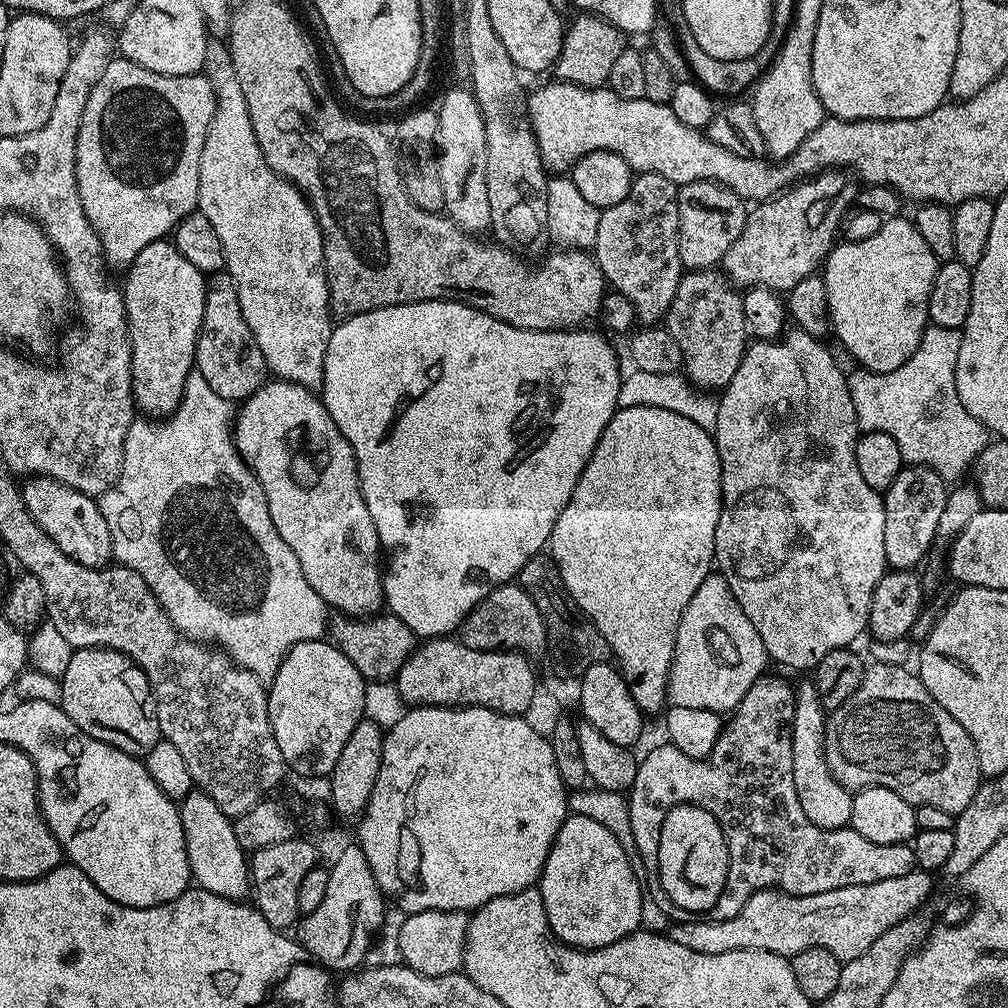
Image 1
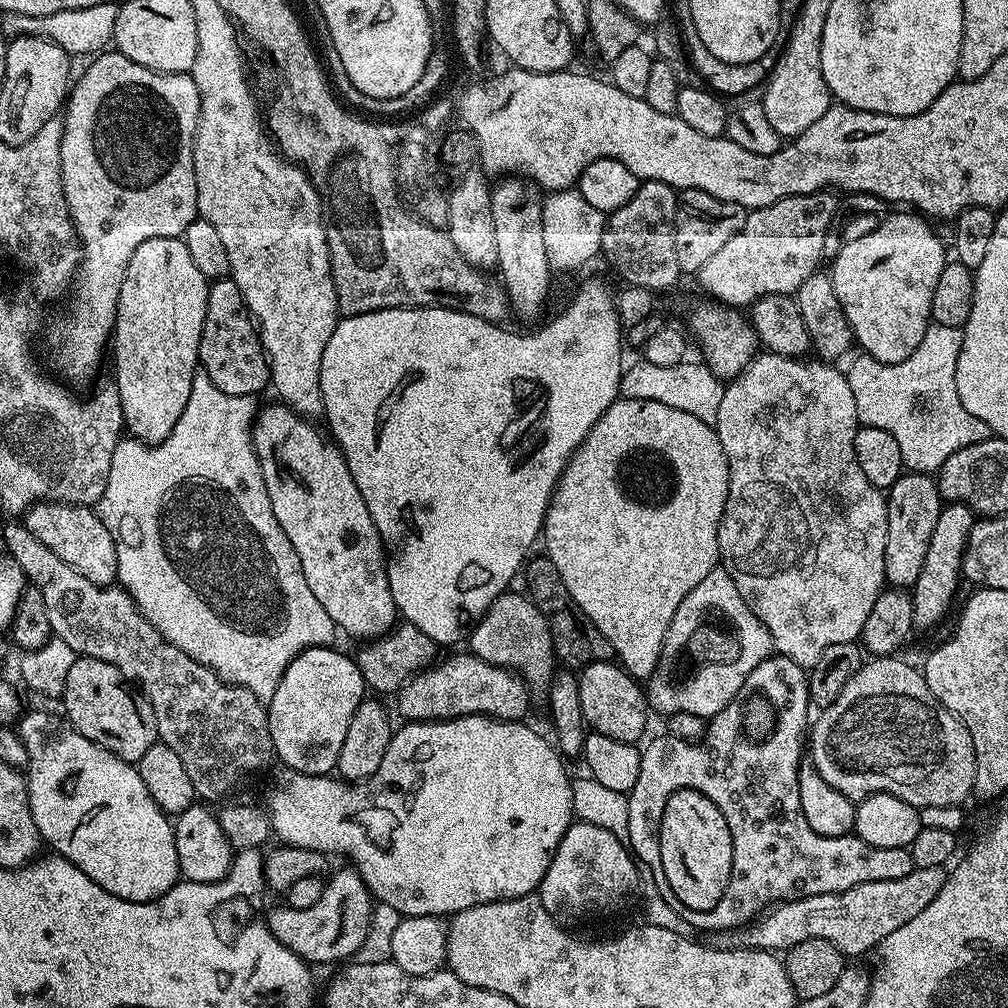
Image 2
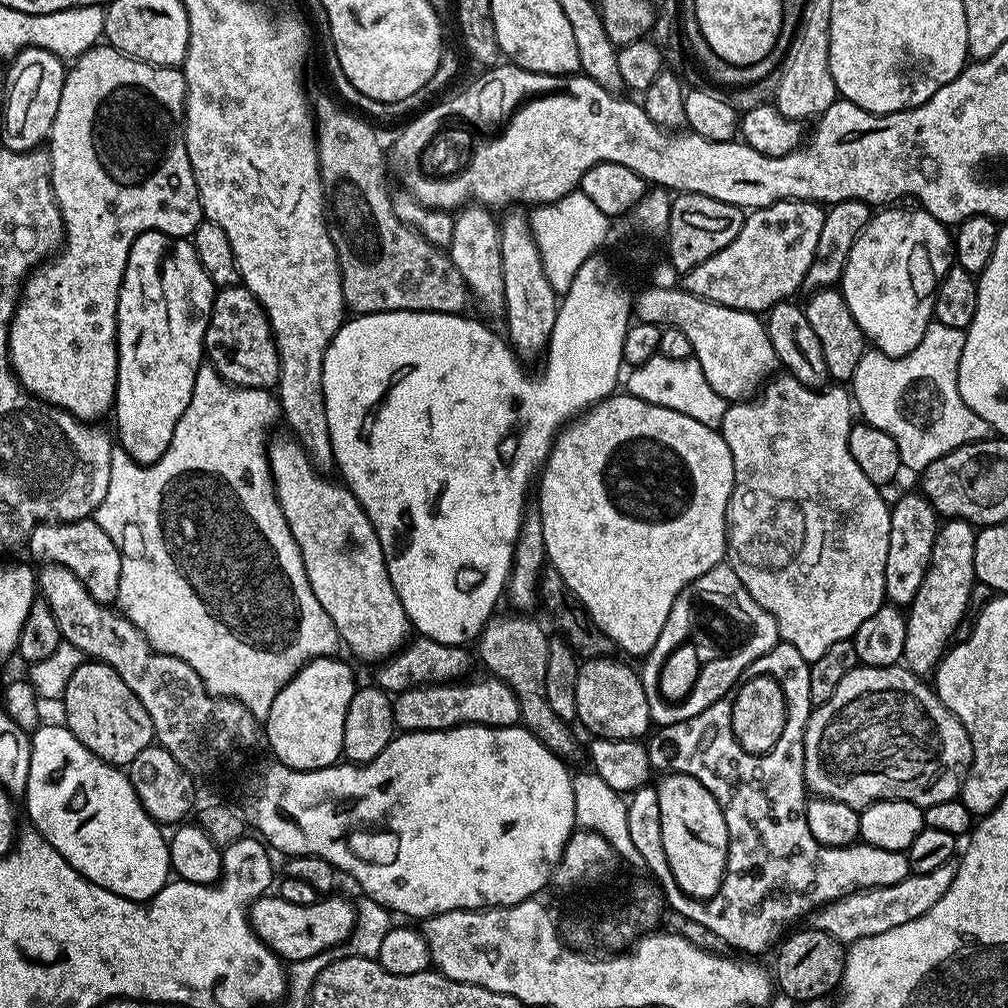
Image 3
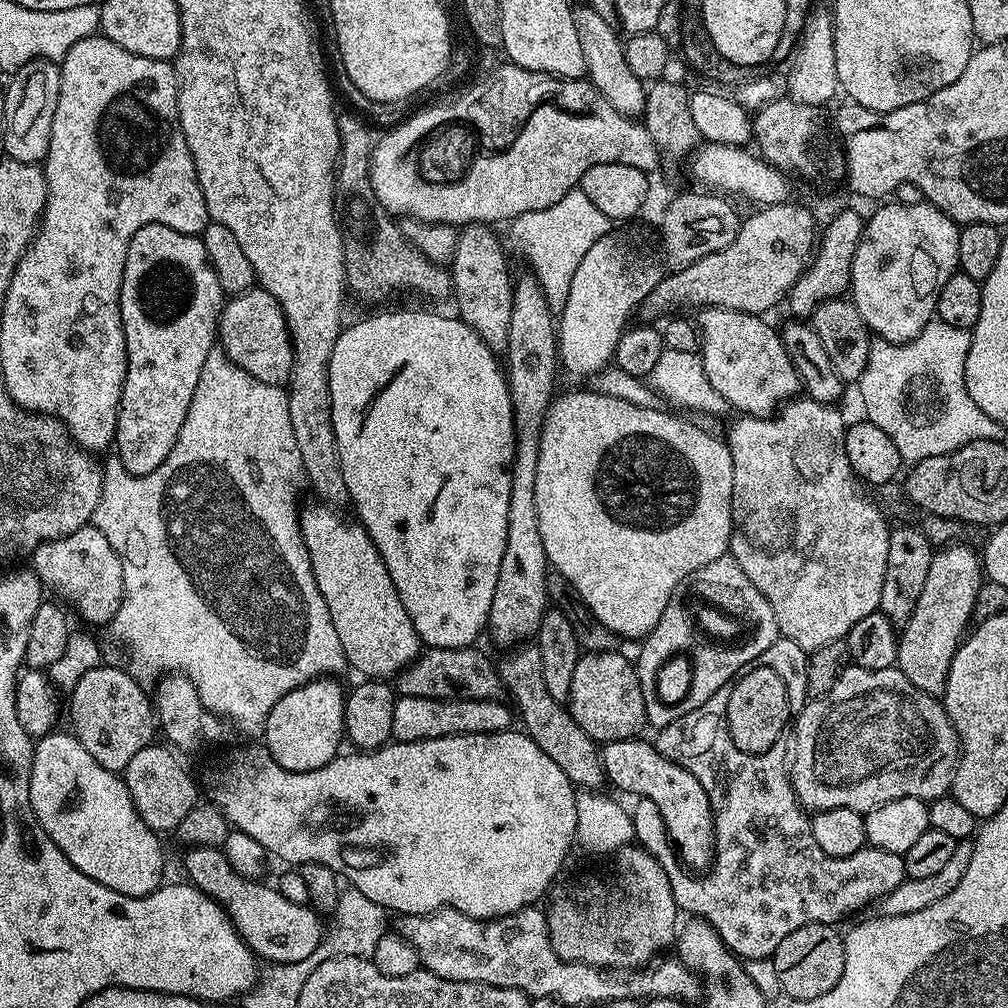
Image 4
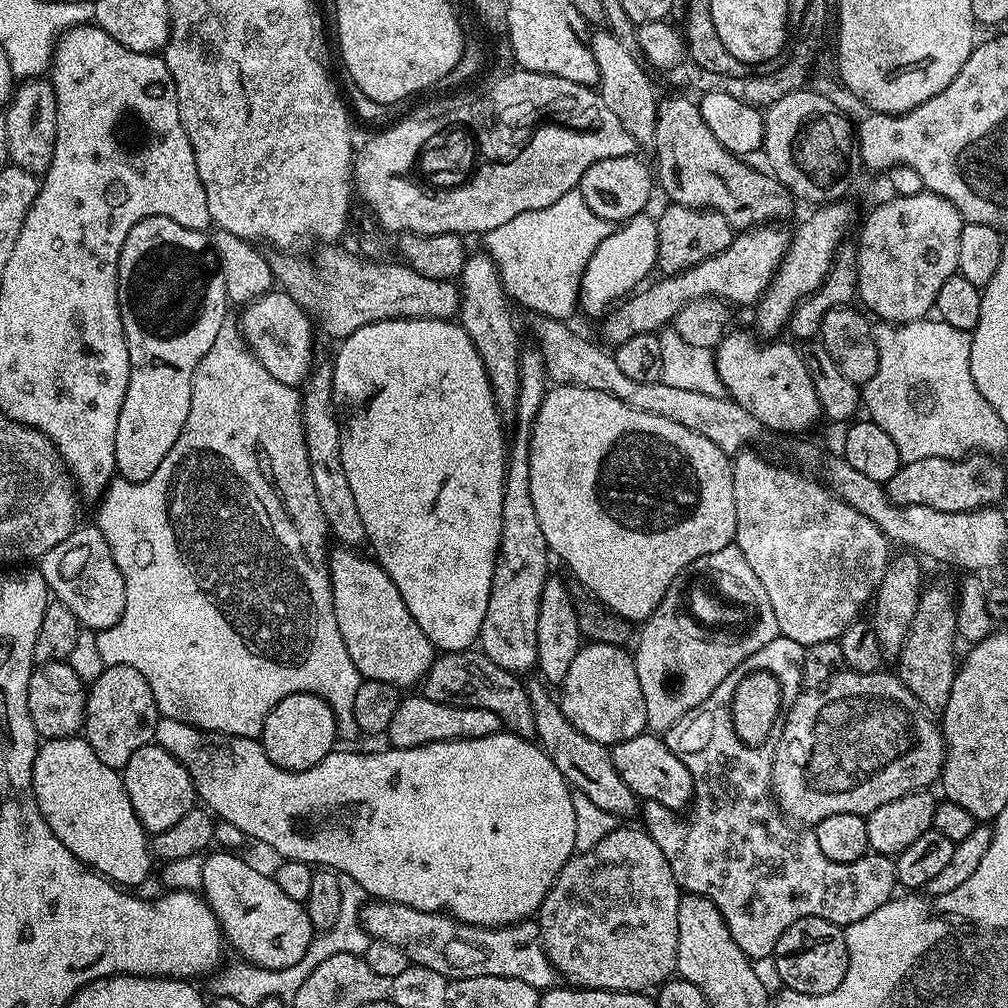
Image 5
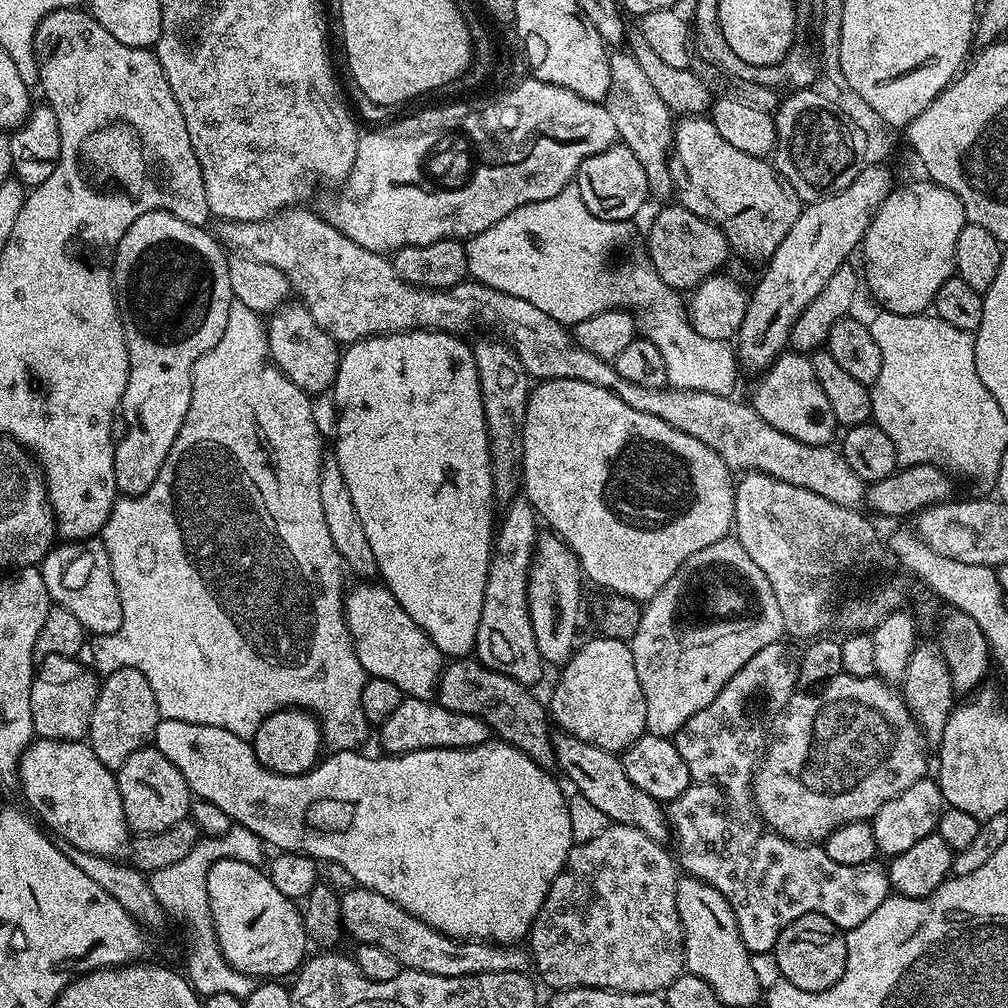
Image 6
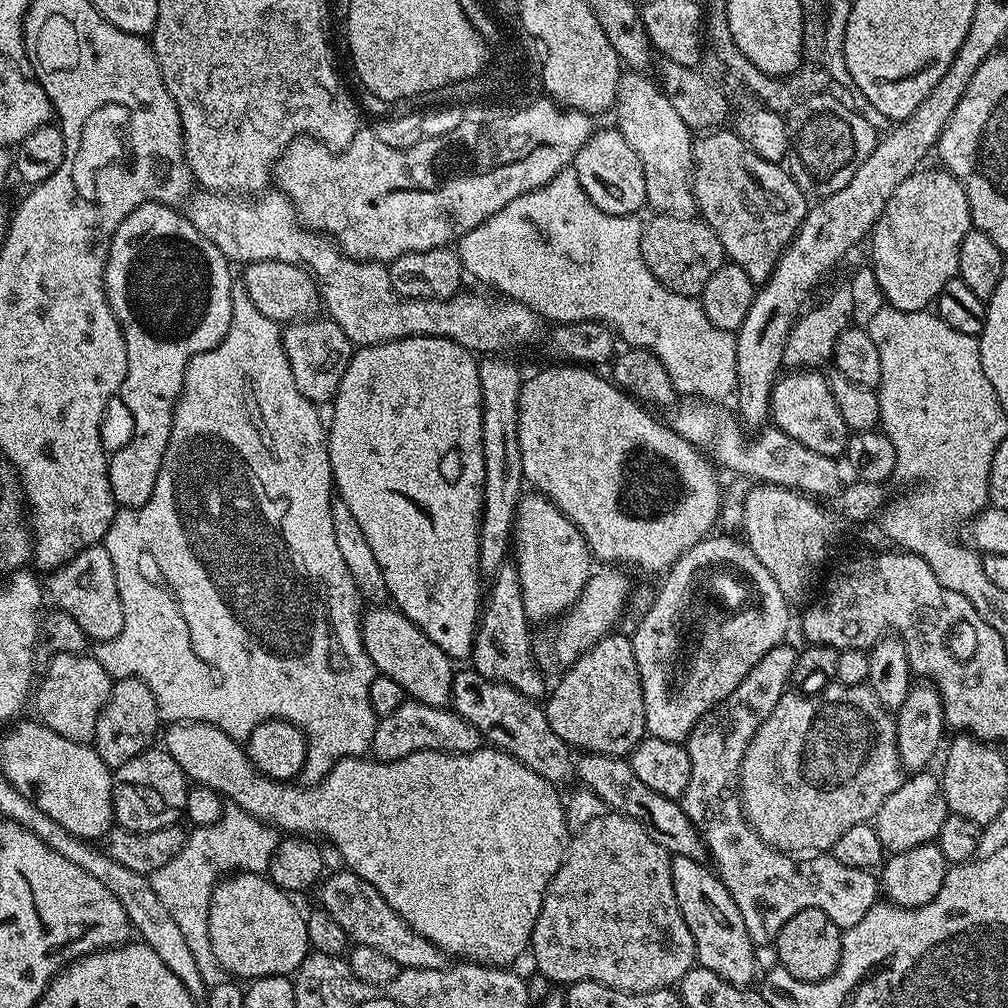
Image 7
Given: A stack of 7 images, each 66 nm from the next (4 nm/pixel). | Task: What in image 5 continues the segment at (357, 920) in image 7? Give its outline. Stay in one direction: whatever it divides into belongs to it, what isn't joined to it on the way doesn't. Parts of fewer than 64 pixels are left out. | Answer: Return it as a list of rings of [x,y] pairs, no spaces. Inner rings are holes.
[[[373,899],[362,909],[364,932],[374,940],[390,942],[406,954],[409,965],[434,970],[434,974],[462,978],[518,978],[526,986],[547,990],[557,983],[558,973],[548,961],[544,943],[540,941],[539,923],[531,919],[519,924],[505,924],[503,928],[480,928],[439,912],[414,910],[405,904],[392,904],[388,900]]]

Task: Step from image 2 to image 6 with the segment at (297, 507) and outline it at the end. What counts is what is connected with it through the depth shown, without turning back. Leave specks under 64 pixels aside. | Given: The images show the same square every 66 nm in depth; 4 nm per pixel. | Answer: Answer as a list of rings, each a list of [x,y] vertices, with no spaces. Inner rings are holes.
[[[383,583],[357,584],[360,584],[357,588],[347,589],[344,598],[344,617],[352,645],[358,654],[358,662],[362,662],[365,673],[369,677],[377,676],[386,678],[386,682],[394,682],[394,686],[398,686],[398,690],[402,690],[405,697],[413,700],[432,700],[440,681],[440,673],[444,671],[446,657],[438,650],[438,646],[434,646],[434,642],[430,642],[430,638],[418,627],[414,618],[410,618],[410,614],[406,614],[402,606],[398,606],[398,598],[394,598],[392,591],[385,588]]]

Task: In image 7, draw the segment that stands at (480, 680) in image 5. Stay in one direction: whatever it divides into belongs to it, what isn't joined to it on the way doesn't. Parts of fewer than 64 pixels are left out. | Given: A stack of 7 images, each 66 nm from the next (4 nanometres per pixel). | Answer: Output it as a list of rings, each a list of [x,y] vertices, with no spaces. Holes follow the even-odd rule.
[[[471,666],[465,668],[465,672],[457,671],[452,677],[451,711],[457,712],[463,720],[470,722],[470,726],[477,728],[481,737],[491,747],[518,758],[518,762],[522,762],[522,766],[530,766],[530,770],[534,770],[534,774],[546,778],[557,786],[563,786],[568,779],[571,781],[574,776],[573,749],[565,744],[562,738],[558,738],[558,734],[554,734],[554,730],[550,730],[550,722],[546,718],[543,707],[537,701],[526,698],[521,692],[510,686],[480,676],[476,673],[475,668]]]

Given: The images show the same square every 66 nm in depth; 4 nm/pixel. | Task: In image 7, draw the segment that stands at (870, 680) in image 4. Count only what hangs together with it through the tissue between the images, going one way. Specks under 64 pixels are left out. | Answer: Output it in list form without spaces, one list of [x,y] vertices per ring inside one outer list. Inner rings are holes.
[[[832,682],[820,693],[803,695],[795,690],[788,690],[785,691],[782,698],[778,698],[778,706],[774,706],[774,710],[770,710],[770,718],[763,720],[758,726],[754,738],[744,744],[744,757],[740,763],[738,777],[738,795],[740,804],[744,807],[744,816],[747,818],[748,824],[767,844],[774,846],[779,852],[789,854],[824,854],[833,848],[838,842],[838,838],[842,838],[842,834],[846,834],[846,830],[850,830],[850,826],[869,823],[878,814],[882,802],[886,802],[886,798],[890,798],[890,794],[894,794],[894,790],[898,790],[901,779],[902,769],[893,713],[884,708],[882,702],[878,702],[876,695],[868,689],[867,683],[846,686],[839,682]]]

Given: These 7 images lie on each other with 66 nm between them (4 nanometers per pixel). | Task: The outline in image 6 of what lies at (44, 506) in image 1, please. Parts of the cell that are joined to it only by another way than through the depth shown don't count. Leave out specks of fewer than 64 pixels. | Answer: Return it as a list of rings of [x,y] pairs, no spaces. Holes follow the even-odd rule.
[[[103,539],[77,540],[75,542],[60,542],[44,557],[39,565],[42,578],[46,582],[48,597],[57,608],[70,610],[78,622],[82,622],[85,633],[105,636],[114,634],[118,626],[122,626],[122,602],[118,586],[114,586],[114,574],[110,570],[110,554],[106,550]]]

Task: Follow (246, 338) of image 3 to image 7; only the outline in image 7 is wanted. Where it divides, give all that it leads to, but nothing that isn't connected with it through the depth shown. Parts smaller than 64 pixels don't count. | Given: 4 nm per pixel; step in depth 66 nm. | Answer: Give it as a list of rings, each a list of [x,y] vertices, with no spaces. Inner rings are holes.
[[[327,318],[316,319],[289,323],[282,335],[290,370],[294,370],[294,386],[298,386],[300,393],[312,404],[324,406],[335,400],[342,374],[346,374],[346,366],[352,361],[354,346],[350,338],[342,334],[342,326]]]

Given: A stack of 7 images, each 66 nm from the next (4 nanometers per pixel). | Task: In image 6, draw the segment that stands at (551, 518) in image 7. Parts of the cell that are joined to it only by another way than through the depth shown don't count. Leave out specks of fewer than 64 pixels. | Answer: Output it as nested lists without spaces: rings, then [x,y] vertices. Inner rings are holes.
[[[555,534],[541,535],[536,541],[534,563],[528,572],[528,605],[538,654],[545,665],[563,666],[578,647],[576,627],[580,624],[580,580],[582,573],[576,555]]]

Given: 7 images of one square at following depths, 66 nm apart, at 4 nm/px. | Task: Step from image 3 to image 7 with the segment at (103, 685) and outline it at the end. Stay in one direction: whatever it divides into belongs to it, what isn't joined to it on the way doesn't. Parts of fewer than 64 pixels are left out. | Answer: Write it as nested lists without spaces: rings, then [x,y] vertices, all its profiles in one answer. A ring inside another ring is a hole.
[[[127,676],[125,680],[116,680],[110,690],[106,706],[98,714],[94,747],[96,753],[113,770],[121,768],[130,758],[142,754],[153,747],[155,738],[162,728],[162,717],[154,694],[144,680],[136,676]]]

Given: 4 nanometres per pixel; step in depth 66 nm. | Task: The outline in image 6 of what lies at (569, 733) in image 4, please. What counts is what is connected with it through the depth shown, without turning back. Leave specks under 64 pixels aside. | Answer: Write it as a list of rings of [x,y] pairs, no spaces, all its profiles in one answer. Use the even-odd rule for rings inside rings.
[[[561,731],[553,735],[552,749],[556,755],[555,767],[564,771],[563,779],[568,779],[576,787],[578,795],[586,798],[586,802],[598,806],[598,810],[606,814],[608,821],[634,826],[652,840],[664,842],[669,839],[670,825],[661,801],[646,794],[646,790],[638,790],[638,786],[634,786],[634,782],[626,778],[623,759],[617,753],[590,746],[582,742],[582,738],[574,738],[569,732]]]

